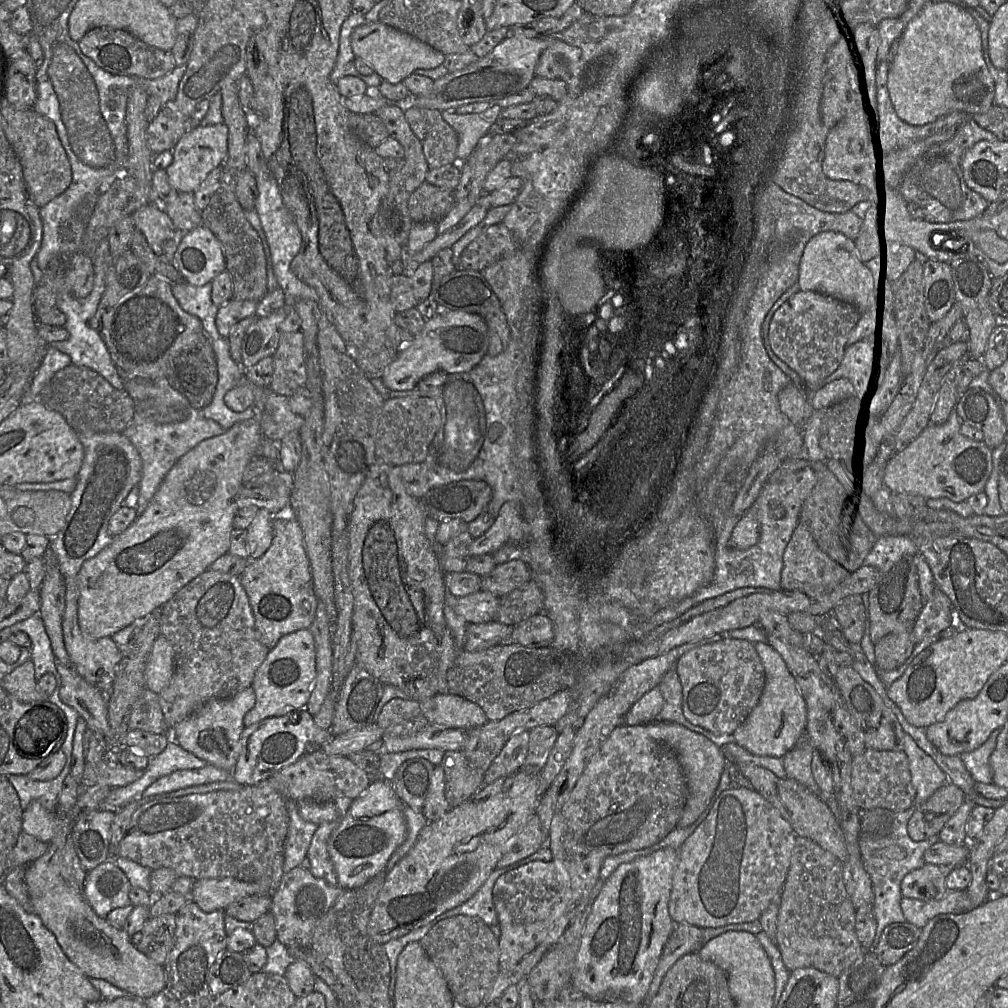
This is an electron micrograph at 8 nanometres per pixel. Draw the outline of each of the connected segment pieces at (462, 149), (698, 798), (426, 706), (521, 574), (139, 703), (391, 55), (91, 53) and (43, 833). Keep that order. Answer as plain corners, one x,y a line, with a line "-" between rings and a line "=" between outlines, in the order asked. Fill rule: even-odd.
492,105
481,113
458,114
455,110
441,111
443,119
458,135
457,162
463,163
501,117
502,108
=
653,721
647,723
650,736
674,751
681,764
687,784
687,800
677,826
693,824
708,806
723,773
725,757
715,743
702,734
675,722
=
438,693
419,705
428,722
437,727
469,729
488,721
479,705
455,694
=
513,560
497,564
489,574
482,576
481,590
502,597
531,579
532,574
527,564
=
145,689
134,702
128,723
129,730
142,730
153,734
168,734
159,702
159,695
=
379,21
356,27
351,34
351,47
355,58
362,59
383,80
392,84
402,82
416,69
434,69
445,60
440,51
=
95,27
89,30
78,44
84,55
113,75
154,80
167,75
176,67
171,51
150,46
124,29
=
37,800
31,801
22,812
22,831
45,843
56,834
58,822
56,811
45,809

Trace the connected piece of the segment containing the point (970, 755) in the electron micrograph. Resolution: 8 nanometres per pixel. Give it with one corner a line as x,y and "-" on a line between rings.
999,728
995,729
977,749
960,754
963,764
975,782
992,782
993,774
989,759
996,747
996,741
1000,730

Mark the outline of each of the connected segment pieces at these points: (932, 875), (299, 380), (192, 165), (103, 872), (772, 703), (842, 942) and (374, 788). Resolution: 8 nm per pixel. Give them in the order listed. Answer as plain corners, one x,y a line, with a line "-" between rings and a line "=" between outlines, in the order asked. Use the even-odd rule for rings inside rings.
924,864
908,873
901,882
903,898
935,900
947,891
946,876
952,867
941,868
939,865
=
281,332
278,347
272,357
274,370
269,387
275,393
289,398
305,386
307,380
303,333
=
225,123
198,125
188,131
173,148
173,162
166,169
170,185
179,193
194,193
215,168
222,167
228,156
228,131
=
109,859
87,873
83,895
93,911
99,917
106,918
114,909
131,904
129,899
131,889
132,886
126,874
115,864
114,859
=
754,642
754,646
764,666
766,682
758,703
744,722
734,731
734,738
738,745
752,754
783,757
806,733
807,704
799,690
795,677
788,669
779,652
768,643
=
797,836
779,898
776,945
789,971
813,967
839,977
866,951
857,938
856,909
843,878
842,862
813,840
=
374,778
367,790
352,800
340,826
330,835
328,854
337,873
338,886
358,888
382,871
406,838
404,808
392,781

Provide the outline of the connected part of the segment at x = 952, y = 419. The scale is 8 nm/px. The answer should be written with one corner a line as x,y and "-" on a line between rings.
954,409
943,424
930,423
907,447
888,461
883,485
894,493
909,493
924,498
946,497
956,502
984,491
992,471
992,449
984,441
973,441
960,432
963,421

